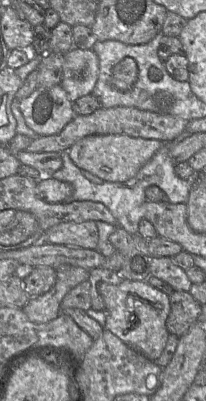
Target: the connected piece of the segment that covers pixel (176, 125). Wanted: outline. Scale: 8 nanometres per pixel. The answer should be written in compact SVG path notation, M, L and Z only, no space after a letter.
M100 107L90 115L75 116L58 134L38 136L31 141L26 151L33 153L64 152L78 140L92 135L128 135L169 143L174 141L186 129L188 122L177 116L161 115L134 107Z

